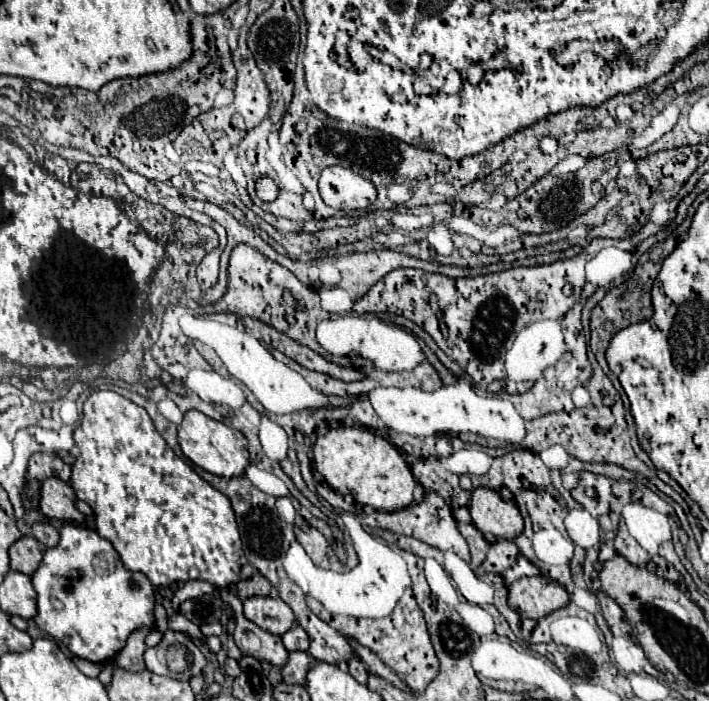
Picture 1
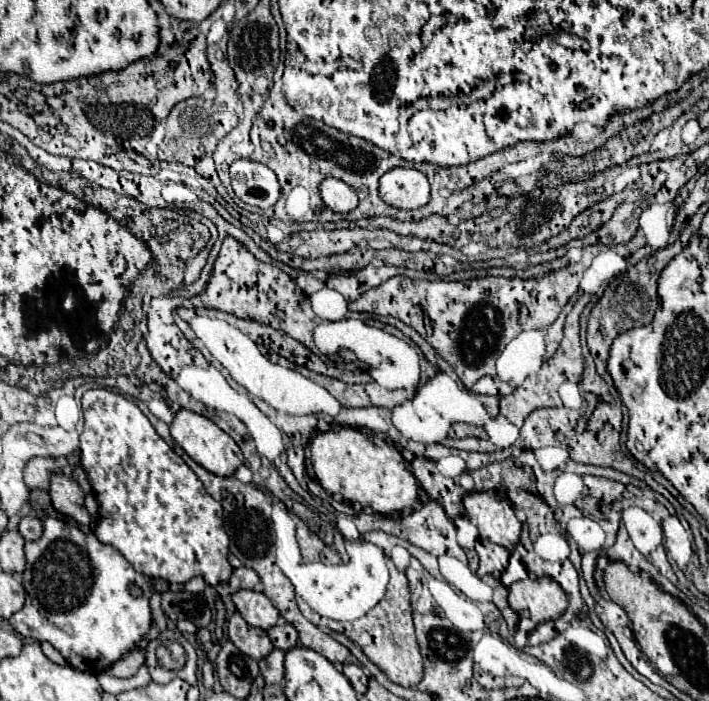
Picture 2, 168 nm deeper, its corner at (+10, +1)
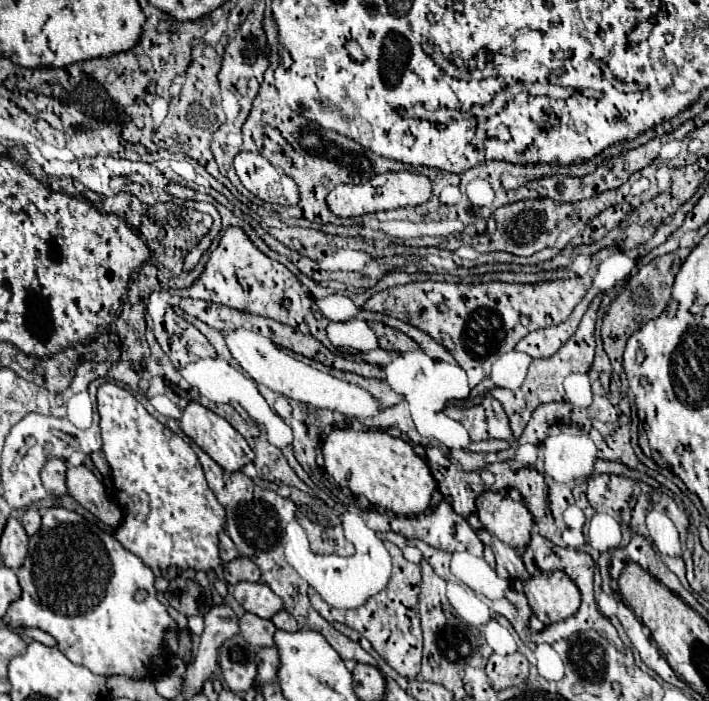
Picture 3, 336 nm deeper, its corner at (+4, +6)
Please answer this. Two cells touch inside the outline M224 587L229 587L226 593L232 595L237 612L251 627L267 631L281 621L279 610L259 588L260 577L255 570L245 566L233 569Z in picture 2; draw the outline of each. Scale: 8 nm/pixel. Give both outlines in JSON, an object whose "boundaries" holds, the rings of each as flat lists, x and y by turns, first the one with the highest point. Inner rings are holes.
{"boundaries":[[[241,566,233,569,231,577,225,583,224,587,229,587,226,590,227,594,235,594,241,590,256,590,260,587,260,577,255,570,249,567]],[[241,590,232,594,237,612,251,627,267,631,281,621,279,610,262,590]]]}

